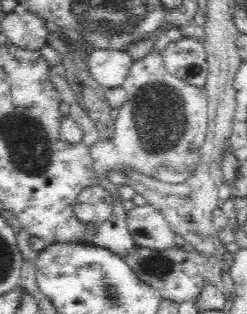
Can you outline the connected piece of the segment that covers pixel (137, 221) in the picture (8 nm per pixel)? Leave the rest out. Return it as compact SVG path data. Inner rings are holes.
M151 204L127 212L127 227L136 247L164 252L174 248L176 233L166 217Z

